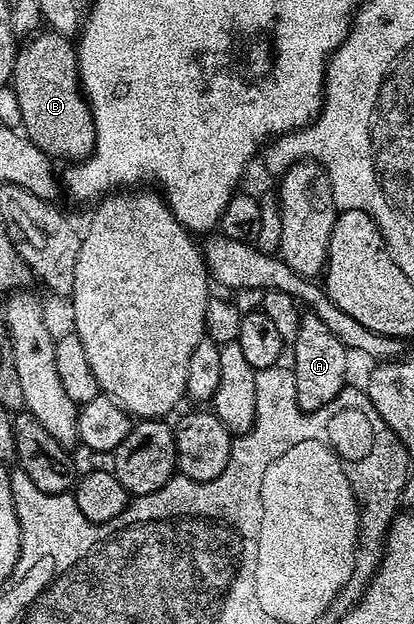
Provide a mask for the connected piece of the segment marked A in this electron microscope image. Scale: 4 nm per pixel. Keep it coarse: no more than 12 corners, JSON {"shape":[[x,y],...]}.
{"shape":[[302,315],[292,345],[296,401],[315,411],[347,386],[344,345]]}

